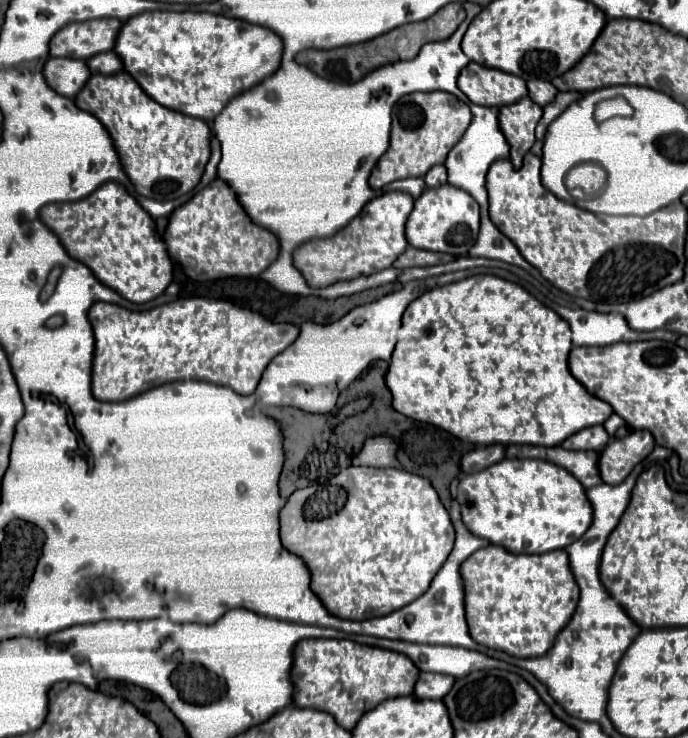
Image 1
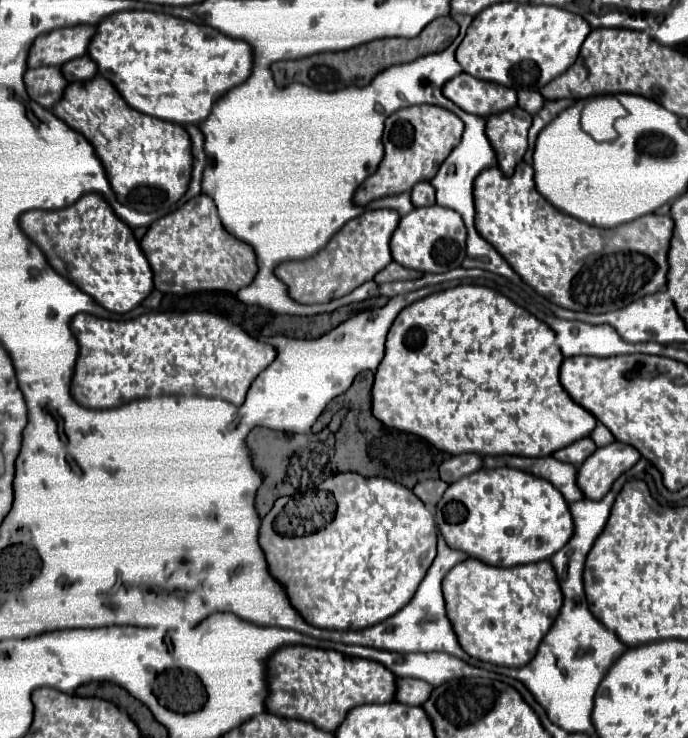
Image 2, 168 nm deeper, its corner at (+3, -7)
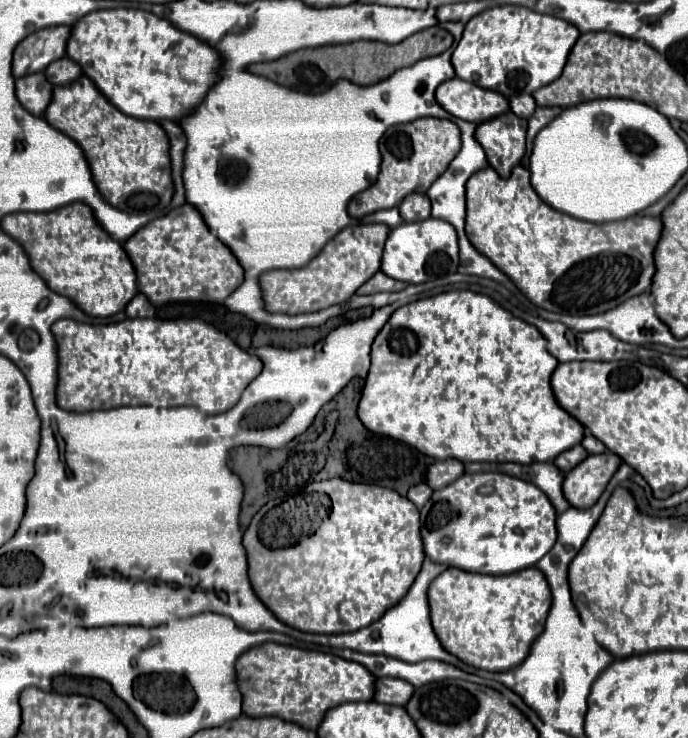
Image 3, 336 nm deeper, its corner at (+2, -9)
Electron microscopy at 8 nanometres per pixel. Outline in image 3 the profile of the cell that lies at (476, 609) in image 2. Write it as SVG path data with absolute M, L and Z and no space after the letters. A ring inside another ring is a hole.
M456 567L440 573L428 591L434 631L446 651L464 663L486 671L510 671L526 659L532 643L544 631L552 605L550 587L538 567L514 575L474 575Z

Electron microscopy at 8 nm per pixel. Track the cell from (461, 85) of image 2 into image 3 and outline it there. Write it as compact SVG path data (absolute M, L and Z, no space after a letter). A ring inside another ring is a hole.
M458 77L444 81L438 87L436 99L448 113L472 123L484 123L510 109L504 95L476 87L474 83L466 83Z

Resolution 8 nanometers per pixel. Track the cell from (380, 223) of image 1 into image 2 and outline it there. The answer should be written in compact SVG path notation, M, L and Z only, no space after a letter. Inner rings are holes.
M379 209L379 211L365 211L363 215L347 221L339 233L335 233L331 237L331 241L313 257L305 259L305 261L285 261L281 265L275 267L275 277L281 279L287 285L287 293L293 301L303 303L303 305L311 305L311 303L329 303L331 299L343 297L347 293L351 293L353 289L357 289L359 285L363 285L365 281L371 281L375 277L377 271L381 271L385 265L389 265L391 259L391 249L389 249L389 239L395 231L399 223L399 215L397 211L391 209Z

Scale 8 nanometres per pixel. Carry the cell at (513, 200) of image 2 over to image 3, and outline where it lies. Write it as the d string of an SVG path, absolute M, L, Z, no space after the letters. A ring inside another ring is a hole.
M522 165L514 167L508 179L502 179L492 167L474 173L466 183L466 235L482 255L486 255L514 285L538 307L568 313L596 315L610 311L626 299L650 289L656 273L654 251L662 235L658 217L634 215L618 223L586 223L546 205L530 185L530 171Z

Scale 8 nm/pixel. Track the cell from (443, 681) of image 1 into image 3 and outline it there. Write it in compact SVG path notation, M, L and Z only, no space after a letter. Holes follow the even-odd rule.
M376 679L376 701L388 705L406 705L414 695L414 687L410 683L402 683L402 679Z

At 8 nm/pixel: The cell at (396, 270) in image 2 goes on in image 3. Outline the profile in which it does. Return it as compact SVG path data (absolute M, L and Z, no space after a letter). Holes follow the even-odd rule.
M378 271L370 281L366 281L358 293L362 295L372 295L372 293L378 293L378 291L400 291L404 289L408 283L402 283L402 281L396 281L396 279L390 279L388 275L384 275L382 271Z

